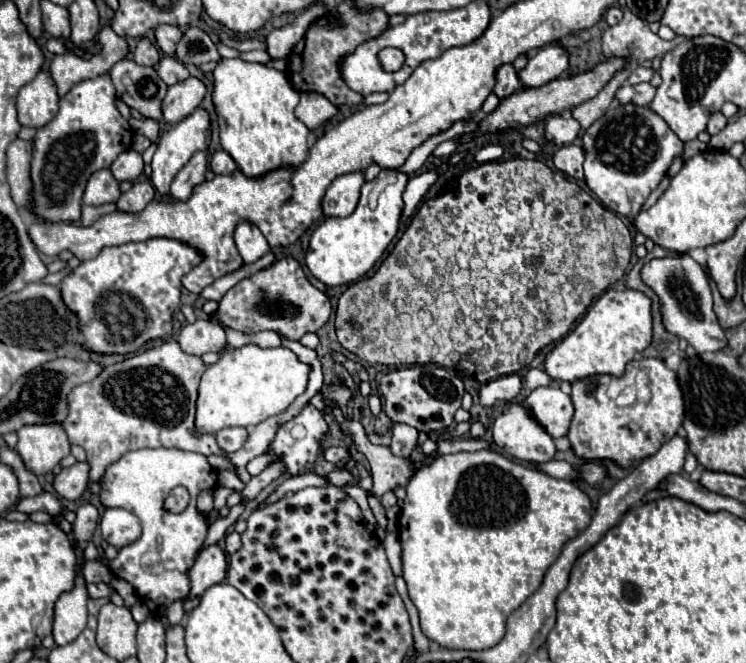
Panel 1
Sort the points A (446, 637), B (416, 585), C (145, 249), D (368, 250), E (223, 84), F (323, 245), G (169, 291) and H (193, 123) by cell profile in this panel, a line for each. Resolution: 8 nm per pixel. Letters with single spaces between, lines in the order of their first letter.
A B
C G
D F
E
H

